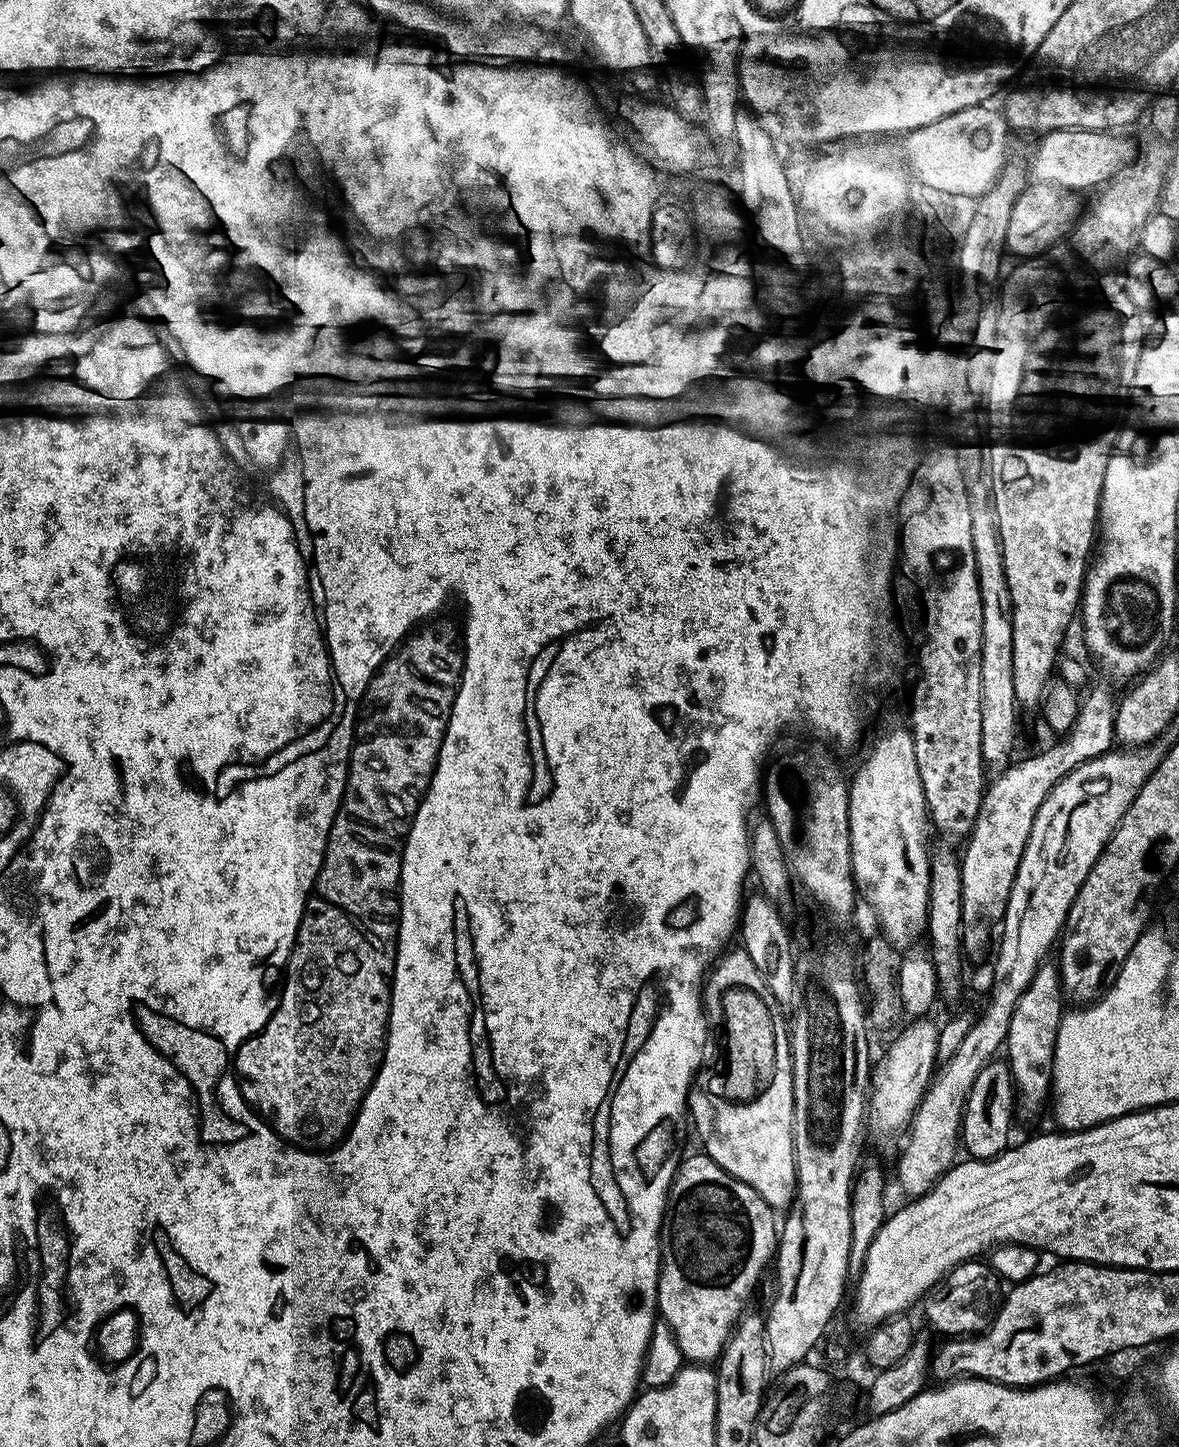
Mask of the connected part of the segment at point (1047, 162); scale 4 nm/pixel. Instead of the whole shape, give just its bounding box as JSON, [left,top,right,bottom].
[1032,130,1134,190]

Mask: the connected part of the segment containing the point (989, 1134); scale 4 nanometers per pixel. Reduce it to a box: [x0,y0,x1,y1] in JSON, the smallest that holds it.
[962,1058,1014,1160]

